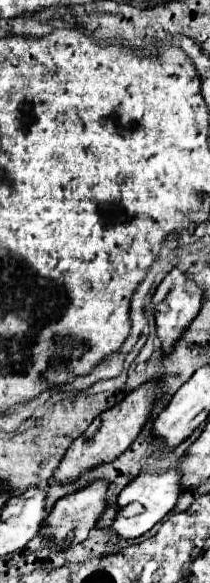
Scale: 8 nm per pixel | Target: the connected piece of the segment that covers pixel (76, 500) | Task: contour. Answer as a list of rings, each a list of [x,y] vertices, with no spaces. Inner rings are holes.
[[[98,479],[90,485],[86,485],[84,489],[72,493],[72,495],[66,495],[62,497],[52,513],[46,517],[44,521],[44,529],[42,529],[42,535],[48,535],[48,537],[54,537],[56,545],[58,547],[66,547],[68,543],[82,543],[90,531],[96,527],[96,521],[102,517],[102,513],[106,511],[108,503],[106,503],[106,491],[108,491],[110,483],[106,479]]]

